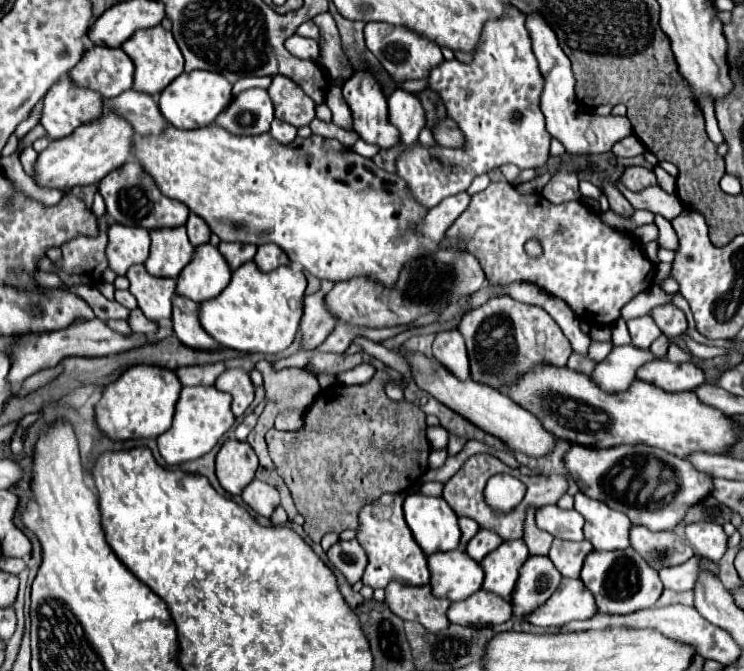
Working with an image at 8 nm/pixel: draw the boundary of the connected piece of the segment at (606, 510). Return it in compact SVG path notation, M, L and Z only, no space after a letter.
M580 491L574 495L574 499L574 509L586 519L584 537L594 545L594 549L616 551L630 547L628 533L632 523L624 513L614 511L606 503L594 501Z

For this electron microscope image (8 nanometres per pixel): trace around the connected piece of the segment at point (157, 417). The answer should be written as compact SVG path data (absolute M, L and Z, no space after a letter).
M152 365L130 367L114 383L104 387L102 399L94 405L96 425L114 441L158 437L172 425L174 405L180 397L180 389L182 383L170 369L158 369Z

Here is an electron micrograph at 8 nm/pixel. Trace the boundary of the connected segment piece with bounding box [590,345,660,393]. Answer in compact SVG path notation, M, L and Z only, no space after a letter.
M624 345L620 349L612 349L608 357L594 367L590 379L606 393L622 393L628 391L628 387L636 379L636 371L654 359L660 357L656 357L650 349Z

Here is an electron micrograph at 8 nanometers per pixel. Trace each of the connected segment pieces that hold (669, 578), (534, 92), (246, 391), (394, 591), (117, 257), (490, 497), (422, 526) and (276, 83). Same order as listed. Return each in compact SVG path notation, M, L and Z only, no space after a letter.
M694 555L682 565L676 567L666 567L660 571L660 579L664 583L664 589L670 591L690 591L696 585L696 579L702 571L710 569L712 575L718 575L718 565L712 561L706 561L704 557Z
M508 7L500 19L492 19L484 25L482 41L470 65L444 61L432 69L428 83L430 89L440 93L448 117L452 117L466 135L466 145L462 149L446 149L440 145L424 149L416 143L398 157L398 175L408 183L422 205L434 207L444 197L466 191L474 177L504 163L514 163L520 169L540 169L546 165L552 137L544 129L540 111L544 77L530 49L524 15L518 9Z
M226 369L216 381L216 389L232 395L232 413L236 417L242 417L254 401L254 385L244 369Z
M390 583L386 587L386 603L394 615L404 621L416 621L430 629L432 633L448 629L446 611L450 607L448 599L438 599L430 593L430 587L412 587L402 583Z
M112 223L108 227L108 247L106 257L112 271L126 275L128 267L144 263L150 251L150 235L142 227L126 227Z
M494 475L484 489L484 497L493 510L507 513L522 501L524 491L526 491L526 485L522 485L516 477Z
M406 495L404 517L424 555L458 549L458 517L442 497Z
M272 75L272 83L268 87L268 95L274 103L274 117L286 121L294 127L310 125L314 119L316 103L298 89L290 79L282 75Z

